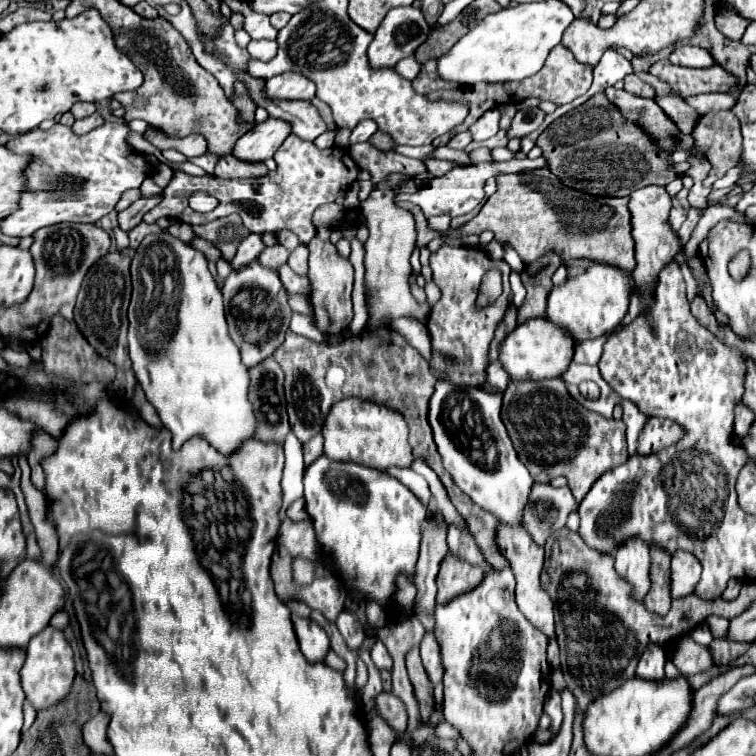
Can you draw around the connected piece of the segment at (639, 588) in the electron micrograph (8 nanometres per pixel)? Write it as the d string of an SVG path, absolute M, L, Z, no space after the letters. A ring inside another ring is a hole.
M626 540L614 554L616 572L632 586L632 600L642 602L650 590L650 548L638 540Z

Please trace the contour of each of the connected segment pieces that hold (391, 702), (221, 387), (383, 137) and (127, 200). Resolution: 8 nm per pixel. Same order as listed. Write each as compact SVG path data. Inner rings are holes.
M380 692L376 698L376 712L386 720L386 724L396 732L404 732L406 730L406 708L404 704L390 692Z
M164 230L160 234L148 234L140 242L132 258L130 272L132 272L132 300L128 308L130 318L128 348L132 368L146 392L146 398L158 410L162 424L172 432L172 448L178 450L180 444L184 444L188 438L202 436L222 454L230 454L244 440L252 438L256 420L252 414L252 406L248 402L248 380L250 380L248 368L240 362L240 352L228 334L222 292L208 270L208 260L204 258L204 254L200 254L200 250L180 242L178 238L172 238L172 234ZM154 304L176 304L176 324L168 330L166 342L158 352L150 352L140 344L136 320L138 308L154 308Z
M376 132L374 136L372 136L372 140L368 140L372 146L376 146L378 150L392 150L394 148L394 142L392 142L392 138L388 136L388 134L384 134L384 132Z
M132 188L132 190L126 190L124 194L122 194L122 198L120 198L120 202L116 204L116 210L120 212L120 210L124 210L124 208L128 208L134 200L138 200L142 194L140 194L140 188Z

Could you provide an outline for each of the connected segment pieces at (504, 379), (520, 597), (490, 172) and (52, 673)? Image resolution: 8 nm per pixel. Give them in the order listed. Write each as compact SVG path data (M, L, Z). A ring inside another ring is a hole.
M499 358L493 361L487 367L487 379L486 384L498 388L503 392L510 382L510 377L507 372L502 368Z
M498 526L496 540L502 554L508 558L512 572L516 576L516 603L519 610L536 628L540 628L548 638L555 637L554 603L541 588L540 574L545 561L543 547L536 546L522 526Z
M516 158L512 162L494 162L494 164L478 164L478 166L454 166L448 174L444 174L440 178L432 178L418 192L414 192L414 194L400 194L400 202L408 200L408 202L420 206L426 218L440 216L440 214L448 214L452 218L464 216L464 214L474 210L484 200L484 182L490 176L496 176L498 172L512 172L512 164L516 164L516 162L518 164L528 164L526 160L520 162Z
M48 626L30 640L30 644L26 648L26 662L20 670L20 676L22 676L22 688L26 692L26 700L36 710L54 706L58 700L62 700L70 692L72 680L76 676L74 654L72 654L72 648L66 642L62 630L52 630Z

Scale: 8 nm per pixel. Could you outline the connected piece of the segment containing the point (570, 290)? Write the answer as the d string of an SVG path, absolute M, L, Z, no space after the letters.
M594 264L584 274L568 278L564 284L554 286L548 296L546 318L566 330L576 342L590 340L614 332L628 312L630 286L622 272L614 266Z

